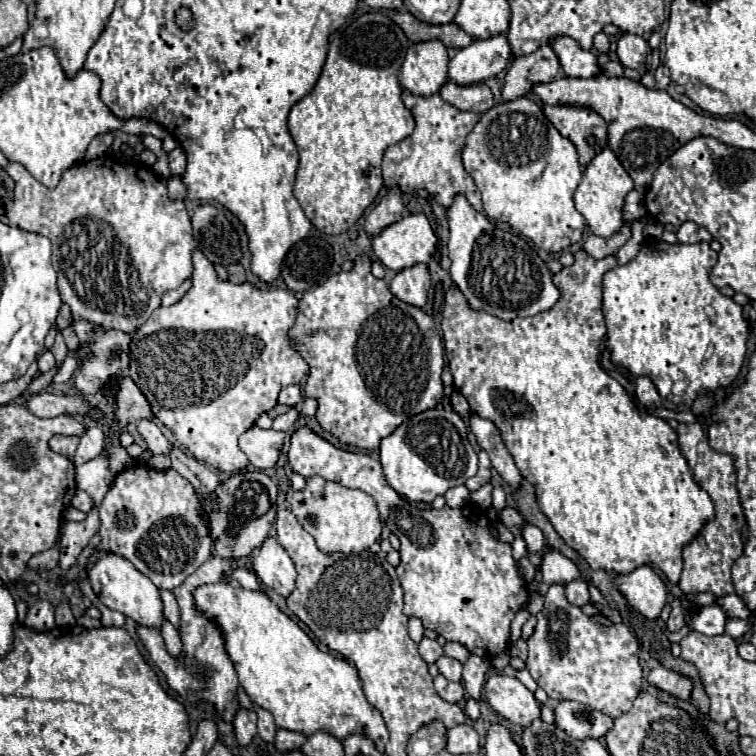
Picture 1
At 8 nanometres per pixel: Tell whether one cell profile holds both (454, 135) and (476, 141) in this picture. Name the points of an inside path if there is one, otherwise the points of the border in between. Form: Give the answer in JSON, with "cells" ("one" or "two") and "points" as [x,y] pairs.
{"cells":"two","points":[[481,114],[481,119],[479,119],[475,128],[465,139],[462,160],[464,168],[475,180],[475,185],[480,191],[482,212]]}

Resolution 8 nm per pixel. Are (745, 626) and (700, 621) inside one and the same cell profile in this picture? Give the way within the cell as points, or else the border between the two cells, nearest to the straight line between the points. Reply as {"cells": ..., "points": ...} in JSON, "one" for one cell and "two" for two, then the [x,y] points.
{"cells":"two","points":[[725,634],[725,625],[727,624],[727,621],[730,618]]}

